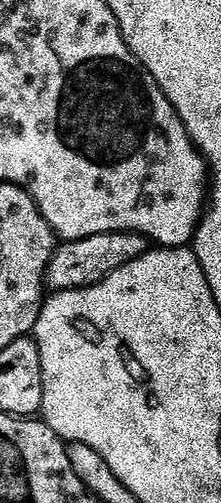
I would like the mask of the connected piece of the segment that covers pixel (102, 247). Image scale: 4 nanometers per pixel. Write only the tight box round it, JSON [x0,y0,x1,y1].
[47,232,151,291]

